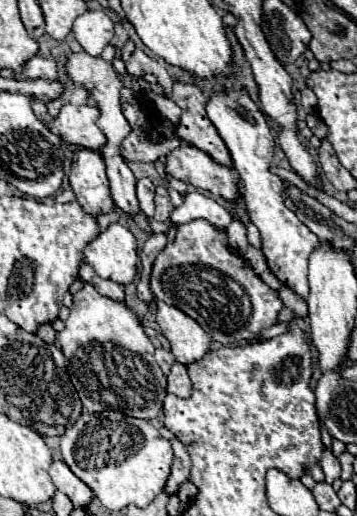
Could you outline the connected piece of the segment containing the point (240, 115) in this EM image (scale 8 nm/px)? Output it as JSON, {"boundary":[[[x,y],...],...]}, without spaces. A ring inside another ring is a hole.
{"boundary":[[[221,88],[219,92],[213,92],[209,102],[207,102],[207,116],[209,120],[213,122],[213,126],[217,128],[219,136],[223,138],[225,146],[229,148],[231,152],[231,158],[233,158],[233,166],[239,170],[239,176],[241,176],[241,182],[243,182],[243,200],[245,200],[245,206],[249,210],[249,218],[251,222],[259,228],[261,232],[261,238],[263,238],[263,254],[267,258],[267,264],[271,268],[271,272],[285,284],[289,286],[295,294],[299,294],[301,298],[307,300],[309,296],[309,282],[307,282],[307,258],[309,254],[313,252],[313,248],[319,244],[317,236],[283,204],[285,200],[285,184],[279,176],[271,174],[269,172],[269,162],[273,158],[273,146],[275,146],[275,138],[271,134],[271,128],[269,124],[265,122],[265,116],[263,112],[257,108],[257,104],[251,100],[249,92],[245,88],[241,90],[233,90],[233,92],[223,92],[225,88]]]}

